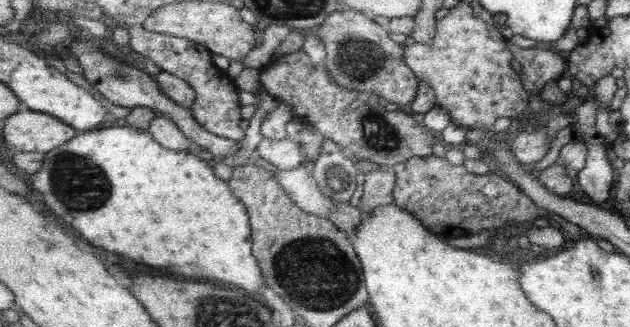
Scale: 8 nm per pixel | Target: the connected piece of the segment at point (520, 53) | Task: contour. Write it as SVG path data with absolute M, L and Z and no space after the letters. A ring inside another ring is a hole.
M509 40L507 48L512 50L513 59L522 65L520 77L530 95L540 95L548 82L561 80L567 73L567 60L551 50L520 48Z

